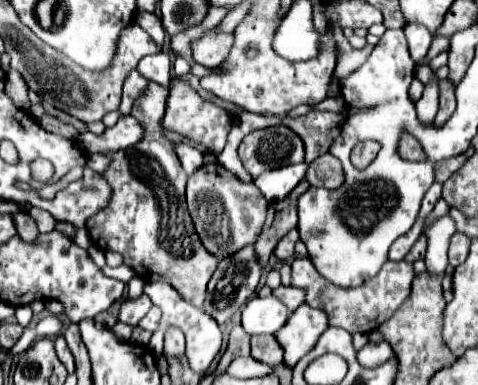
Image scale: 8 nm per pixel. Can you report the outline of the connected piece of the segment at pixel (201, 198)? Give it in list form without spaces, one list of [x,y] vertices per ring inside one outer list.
[[[215,162],[215,164],[201,166],[197,172],[189,176],[187,206],[203,246],[211,254],[223,258],[259,238],[269,204],[253,182],[249,184],[241,182],[235,174],[231,174],[221,164]]]

